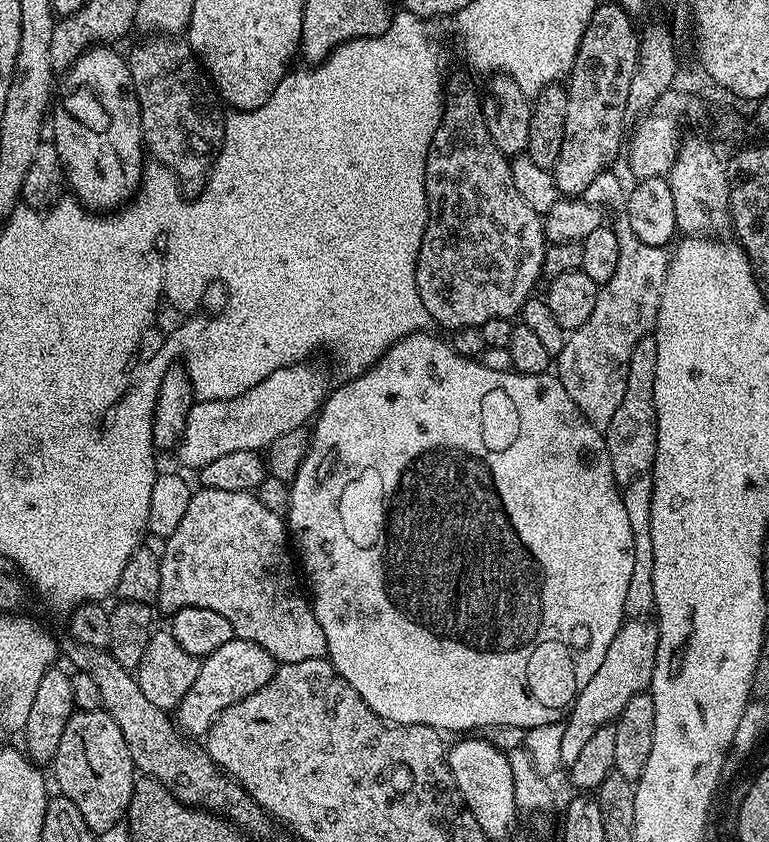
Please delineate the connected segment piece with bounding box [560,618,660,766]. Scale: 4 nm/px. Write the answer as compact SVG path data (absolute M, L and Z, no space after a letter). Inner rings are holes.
M625 619L618 634L614 634L614 642L610 642L610 650L606 650L606 658L602 658L602 666L598 666L598 674L594 674L594 678L586 682L572 707L567 709L566 719L563 721L561 765L571 766L578 762L582 746L586 746L586 742L590 742L590 738L594 738L600 728L611 725L626 702L630 702L630 698L649 691L660 641L659 627L649 620Z

